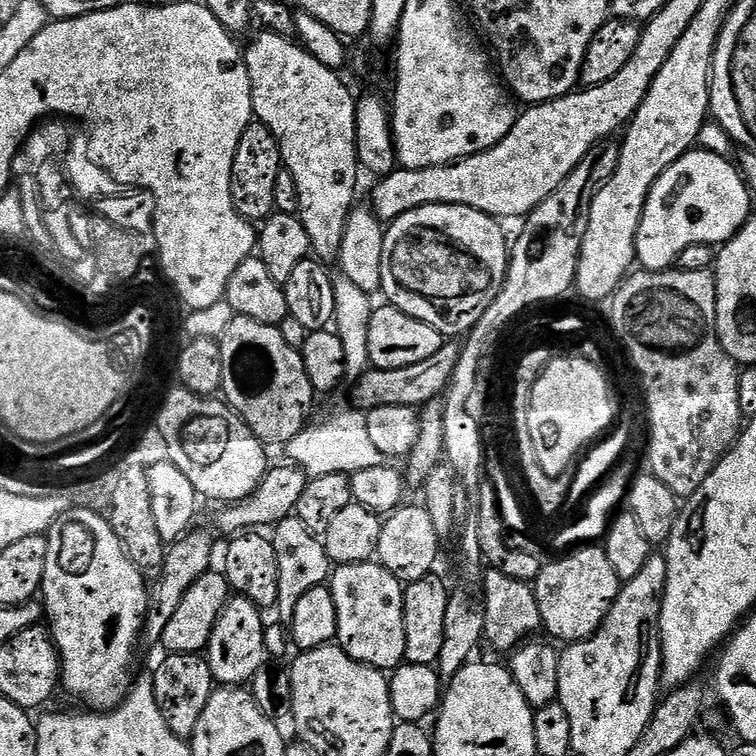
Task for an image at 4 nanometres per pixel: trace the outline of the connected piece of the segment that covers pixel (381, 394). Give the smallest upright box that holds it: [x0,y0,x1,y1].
[352,342,461,410]

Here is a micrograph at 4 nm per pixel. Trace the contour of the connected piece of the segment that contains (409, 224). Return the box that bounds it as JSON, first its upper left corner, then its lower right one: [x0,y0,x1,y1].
[380,204,510,338]

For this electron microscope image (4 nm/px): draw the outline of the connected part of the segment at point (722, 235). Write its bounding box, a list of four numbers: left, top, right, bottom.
[636,147,753,272]

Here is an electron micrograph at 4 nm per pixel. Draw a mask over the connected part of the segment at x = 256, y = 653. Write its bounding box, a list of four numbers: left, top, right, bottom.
[206,595,266,686]

